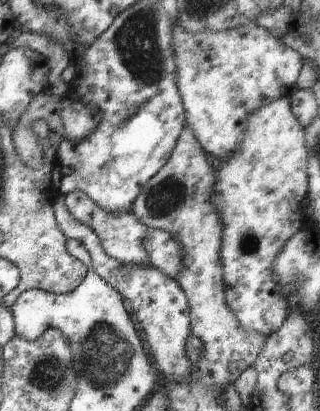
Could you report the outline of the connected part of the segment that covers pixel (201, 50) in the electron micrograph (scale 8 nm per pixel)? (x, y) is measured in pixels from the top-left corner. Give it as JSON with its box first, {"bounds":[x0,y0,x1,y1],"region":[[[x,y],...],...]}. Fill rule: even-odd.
{"bounds":[172,19,303,159],"region":[[[177,19],[175,23],[172,22],[172,29],[176,85],[185,109],[186,126],[190,126],[212,159],[228,158],[235,152],[235,148],[241,145],[247,128],[246,119],[250,114],[278,98],[290,97],[291,91],[297,90],[296,79],[303,67],[303,59],[272,33],[256,25],[190,33],[178,25]]]}

